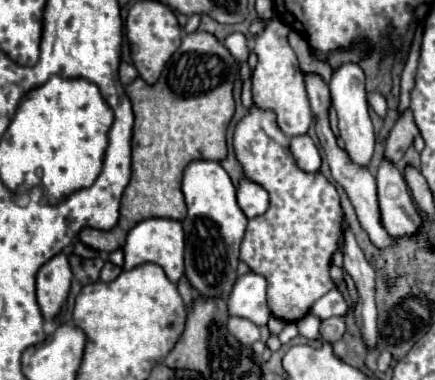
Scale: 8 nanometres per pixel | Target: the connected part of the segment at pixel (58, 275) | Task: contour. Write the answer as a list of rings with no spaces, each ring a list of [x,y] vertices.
[[[58,254],[56,258],[48,260],[36,276],[36,296],[42,310],[44,320],[54,320],[70,292],[70,266],[66,260],[66,254]]]

